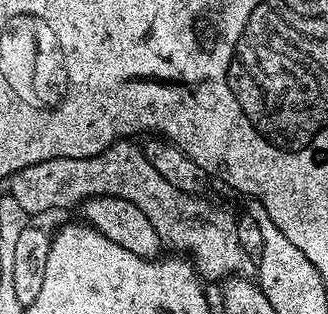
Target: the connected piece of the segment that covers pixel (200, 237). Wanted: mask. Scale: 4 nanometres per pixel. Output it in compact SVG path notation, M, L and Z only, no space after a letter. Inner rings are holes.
M128 138L118 140L102 154L82 158L84 164L72 164L72 168L88 168L88 192L134 202L134 206L150 218L150 226L154 226L165 245L173 244L177 253L190 257L201 281L220 282L233 276L255 277L258 264L254 257L242 250L242 242L238 242L237 217L212 200L200 200L204 198L178 190L178 186L170 186L170 182L150 166L143 147L132 143L136 142Z

